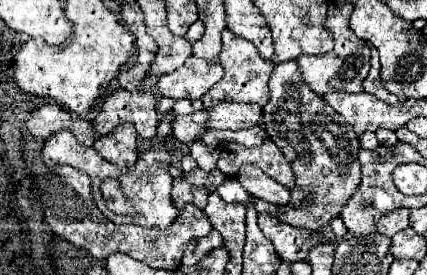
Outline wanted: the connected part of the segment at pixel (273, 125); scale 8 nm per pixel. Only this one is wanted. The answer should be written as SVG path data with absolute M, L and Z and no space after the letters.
M294 60L282 62L274 68L270 94L270 102L264 106L264 126L270 140L292 164L292 172L296 176L296 184L290 192L292 200L286 206L280 206L276 218L292 224L294 228L318 232L342 212L348 196L352 196L360 186L362 168L358 160L358 136L350 124L346 124L342 116L322 100L322 96L306 88Z

